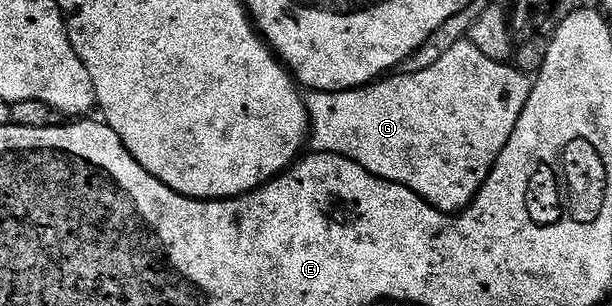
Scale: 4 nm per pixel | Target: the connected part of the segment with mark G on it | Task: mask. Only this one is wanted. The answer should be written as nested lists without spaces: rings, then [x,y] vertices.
[[[465,41],[454,45],[454,49],[448,50],[439,61],[434,61],[434,65],[430,65],[430,69],[413,69],[409,75],[392,73],[387,77],[377,79],[375,83],[369,83],[367,87],[355,87],[352,91],[311,92],[306,99],[311,150],[313,152],[329,151],[335,155],[353,159],[355,163],[362,165],[362,169],[366,169],[372,175],[377,175],[379,179],[408,187],[415,195],[423,197],[437,211],[459,213],[471,203],[482,184],[488,180],[492,166],[498,161],[506,141],[510,141],[510,133],[514,133],[514,125],[518,125],[518,117],[522,117],[522,109],[526,109],[526,101],[532,92],[533,80],[527,74],[513,69],[511,66],[508,68],[508,66],[507,62],[499,63],[486,57],[486,53],[480,52],[471,41]]]

